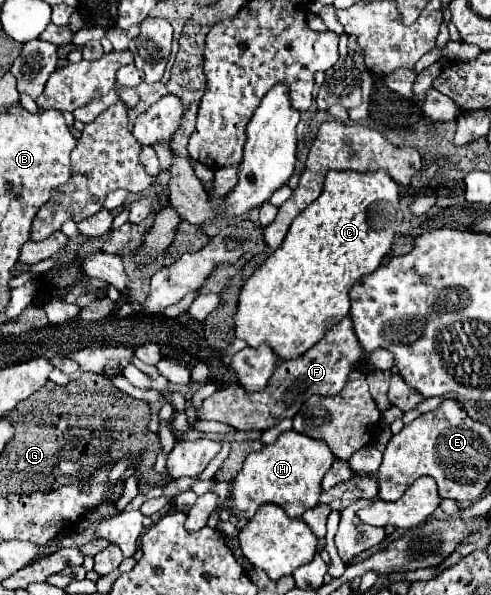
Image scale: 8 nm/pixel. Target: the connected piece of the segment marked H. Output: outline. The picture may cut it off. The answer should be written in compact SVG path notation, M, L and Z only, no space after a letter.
M287 430L283 432L275 444L265 446L261 452L251 452L245 458L241 476L233 480L231 490L231 510L237 516L251 518L261 504L273 502L279 504L287 516L299 518L305 510L317 506L321 496L321 480L325 472L331 468L335 456L329 452L329 446L323 440L313 440L305 434Z

